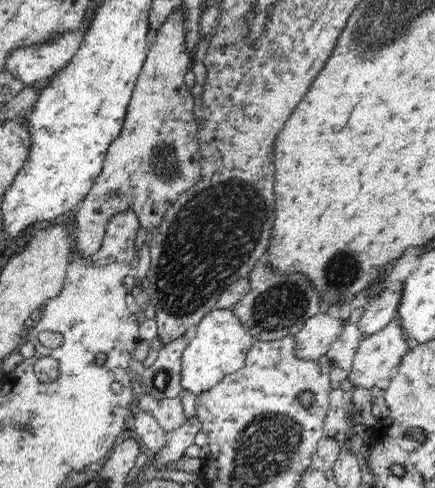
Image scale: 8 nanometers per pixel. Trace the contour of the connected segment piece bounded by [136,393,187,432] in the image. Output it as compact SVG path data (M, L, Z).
M142 393L137 396L136 405L140 412L152 414L160 426L170 432L182 426L187 420L180 397L158 400Z

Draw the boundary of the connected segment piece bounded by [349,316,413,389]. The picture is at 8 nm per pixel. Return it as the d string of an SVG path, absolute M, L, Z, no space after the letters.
M396 316L388 324L382 327L382 330L371 334L362 339L355 353L354 366L349 376L350 382L356 386L363 386L372 389L375 386L386 384L390 379L392 368L404 359L404 356L411 350L413 343L408 339L404 331L402 319Z

